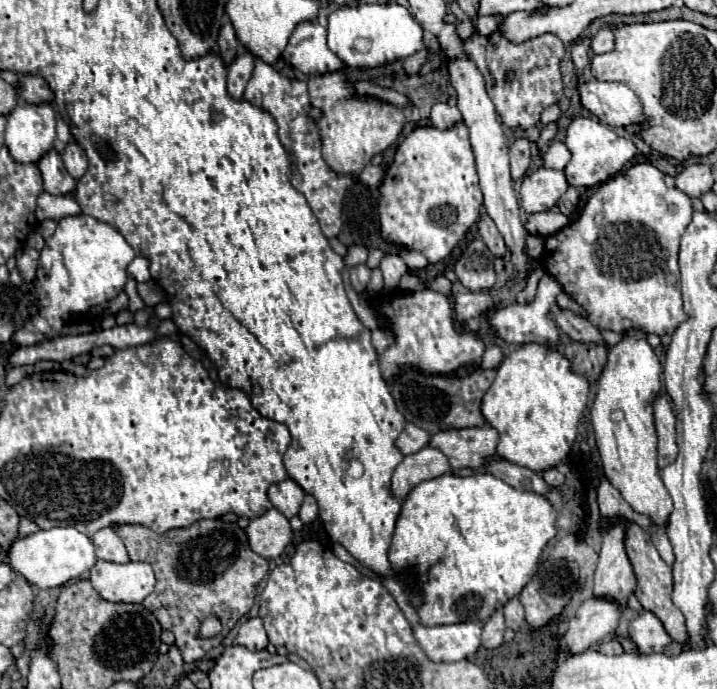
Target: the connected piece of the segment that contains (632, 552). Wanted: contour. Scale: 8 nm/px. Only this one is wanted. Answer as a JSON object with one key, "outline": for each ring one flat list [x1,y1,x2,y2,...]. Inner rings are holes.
{"outline":[[630,524,628,532,626,532,626,552,628,552,628,558,634,566,634,572,636,572,636,578,638,578,638,588,634,590,638,602,642,604,644,610,650,610,666,628,666,632,670,634,670,638,678,644,682,644,682,648,690,648,688,640,690,640,690,634,686,630,686,620,684,620,684,614,674,606,672,602,672,568,660,560,656,548,652,546,652,542,646,542,646,538,640,542,638,540,638,532,636,532,636,524]]}

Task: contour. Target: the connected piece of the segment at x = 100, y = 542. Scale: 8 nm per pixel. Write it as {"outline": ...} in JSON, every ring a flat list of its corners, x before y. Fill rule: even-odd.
{"outline":[[102,528,92,536,92,544,96,548,96,556,100,560,110,562,128,562,128,552,124,542,118,538,114,528]]}

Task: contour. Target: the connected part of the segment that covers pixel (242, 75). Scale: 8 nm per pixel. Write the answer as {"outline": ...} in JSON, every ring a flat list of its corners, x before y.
{"outline":[[244,50,230,66,228,66,228,94,236,100,242,98,246,82,250,80,252,72,254,72,254,64,256,64,256,56,248,50]]}

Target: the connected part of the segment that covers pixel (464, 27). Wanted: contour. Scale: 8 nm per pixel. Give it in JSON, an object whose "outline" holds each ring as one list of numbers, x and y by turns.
{"outline":[[458,22,458,24,456,24,456,34,460,34,462,40,472,38,476,32,478,32,478,30,476,30,476,24,474,24,474,22]]}

